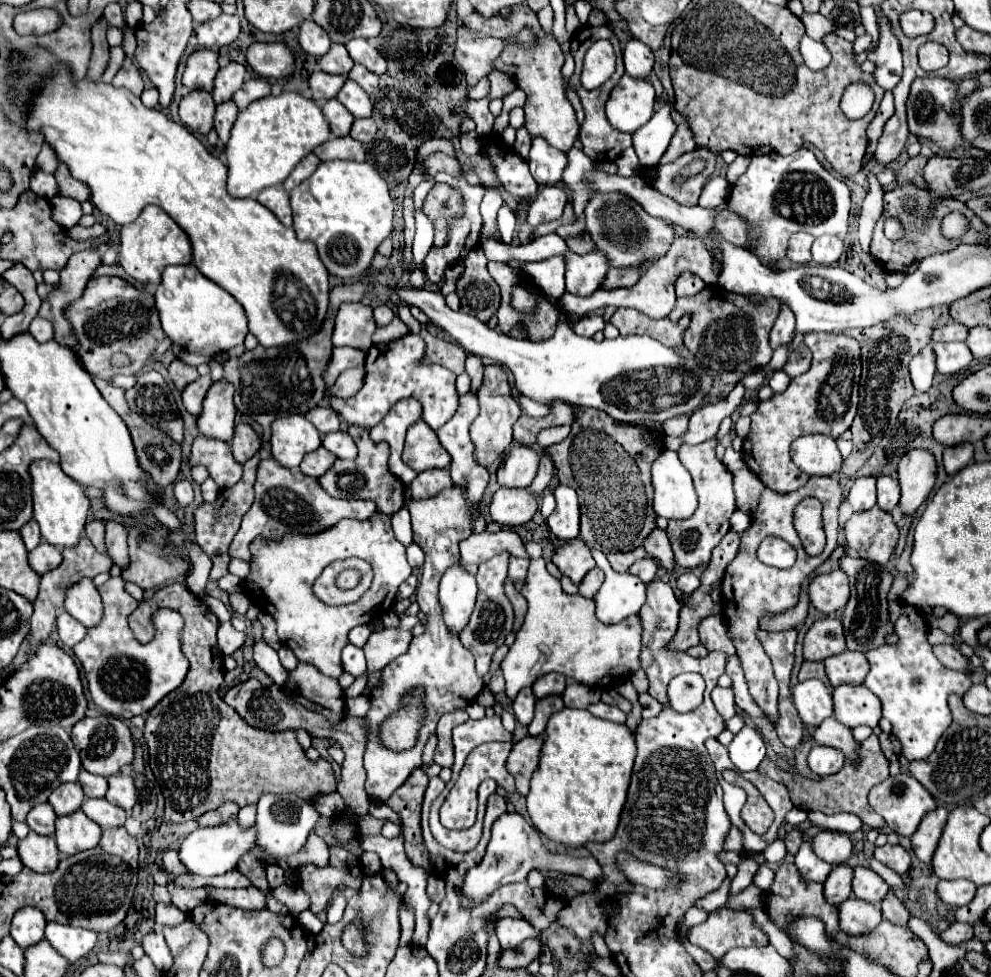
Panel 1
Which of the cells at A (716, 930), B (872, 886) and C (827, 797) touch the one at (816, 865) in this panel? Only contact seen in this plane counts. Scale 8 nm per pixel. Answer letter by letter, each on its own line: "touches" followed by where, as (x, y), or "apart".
A: apart
B: apart
C: apart

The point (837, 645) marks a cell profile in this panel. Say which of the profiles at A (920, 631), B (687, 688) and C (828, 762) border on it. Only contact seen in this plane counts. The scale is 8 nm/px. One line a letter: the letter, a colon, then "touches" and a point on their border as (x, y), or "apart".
A: apart
B: apart
C: apart

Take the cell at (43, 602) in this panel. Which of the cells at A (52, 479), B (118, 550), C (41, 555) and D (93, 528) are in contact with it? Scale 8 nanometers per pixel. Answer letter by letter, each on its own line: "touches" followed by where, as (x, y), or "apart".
A: touches (74, 546)
B: touches (110, 557)
C: touches (57, 566)
D: touches (93, 545)

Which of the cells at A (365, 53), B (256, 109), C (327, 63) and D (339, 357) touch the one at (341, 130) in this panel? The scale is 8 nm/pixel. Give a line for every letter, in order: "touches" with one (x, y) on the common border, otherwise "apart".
A: apart
B: touches (327, 121)
C: apart
D: apart

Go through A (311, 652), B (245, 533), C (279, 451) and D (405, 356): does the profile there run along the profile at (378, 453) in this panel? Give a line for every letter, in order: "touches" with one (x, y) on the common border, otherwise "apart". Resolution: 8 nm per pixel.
A: touches (384, 513)
B: touches (347, 498)
C: apart
D: touches (360, 426)

